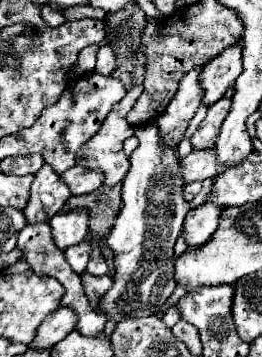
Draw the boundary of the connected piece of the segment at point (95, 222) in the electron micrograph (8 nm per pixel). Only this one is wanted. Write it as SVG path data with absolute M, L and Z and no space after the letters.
M117 184L113 188L103 188L99 192L95 190L95 192L85 194L85 196L71 196L67 200L67 204L61 208L61 212L71 212L71 210L87 210L87 214L89 214L87 238L91 242L99 244L99 250L103 252L103 258L107 260L109 274L113 276L115 262L113 262L111 250L105 246L107 244L105 236L109 234L119 210L121 210L121 184Z

